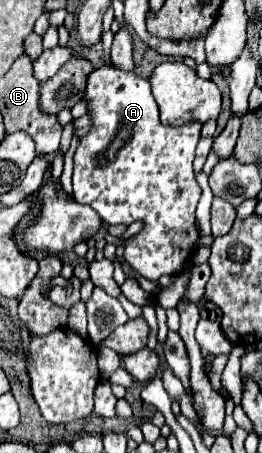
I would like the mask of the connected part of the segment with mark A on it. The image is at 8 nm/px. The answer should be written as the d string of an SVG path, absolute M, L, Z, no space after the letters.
M99 67L87 79L85 99L89 101L89 113L93 117L93 127L75 153L73 169L73 197L79 203L93 207L101 219L109 225L133 221L145 221L145 227L125 243L123 259L145 279L159 281L163 275L179 275L183 267L191 263L193 241L197 239L195 227L195 207L201 197L201 187L197 185L193 173L193 157L199 141L201 123L189 123L183 127L165 127L159 121L159 109L151 95L149 81L141 79L137 73L127 73L115 67Z

